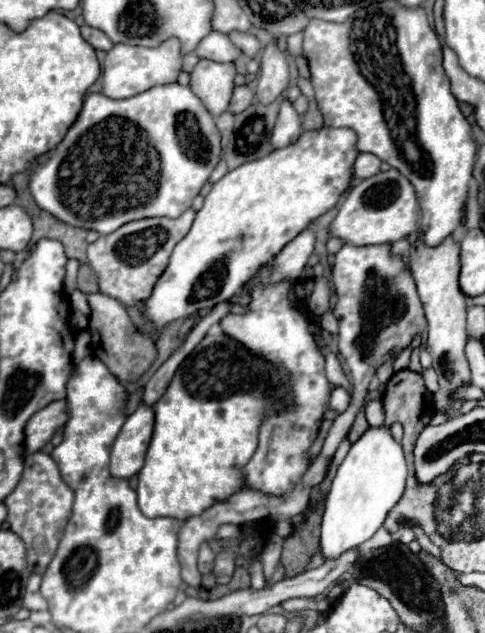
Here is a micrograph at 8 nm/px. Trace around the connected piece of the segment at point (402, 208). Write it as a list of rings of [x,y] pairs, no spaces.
[[[388,169],[354,185],[350,195],[342,203],[336,219],[332,221],[330,235],[340,237],[348,245],[380,245],[408,237],[416,231],[418,221],[420,207],[412,183],[400,171]]]

